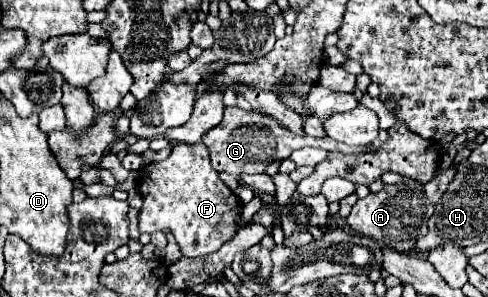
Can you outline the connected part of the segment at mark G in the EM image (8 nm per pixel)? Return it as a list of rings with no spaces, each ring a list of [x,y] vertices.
[[[227,106],[223,120],[215,130],[209,130],[203,136],[203,144],[211,152],[211,166],[217,172],[229,172],[233,176],[239,176],[243,172],[247,174],[259,174],[265,172],[265,168],[273,162],[279,162],[283,158],[289,158],[289,154],[297,148],[305,146],[321,148],[327,151],[337,151],[346,155],[357,155],[367,152],[367,146],[356,147],[337,142],[332,138],[313,138],[311,136],[297,136],[291,130],[283,128],[277,120],[271,120],[271,116],[255,112],[255,110],[241,110],[237,106]]]

